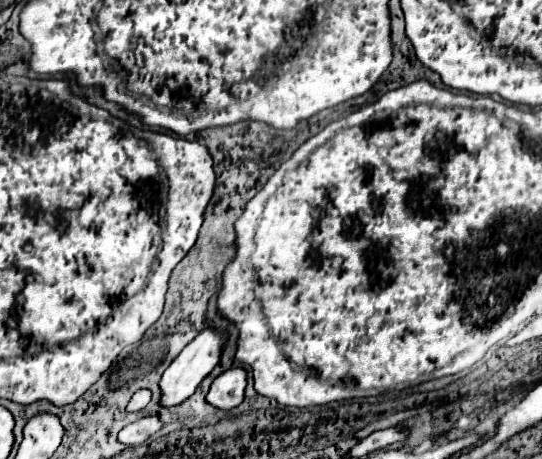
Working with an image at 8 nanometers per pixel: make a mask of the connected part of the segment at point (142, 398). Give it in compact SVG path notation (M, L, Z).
M140 389L132 395L126 411L142 411L146 405L150 403L150 391L148 389Z

